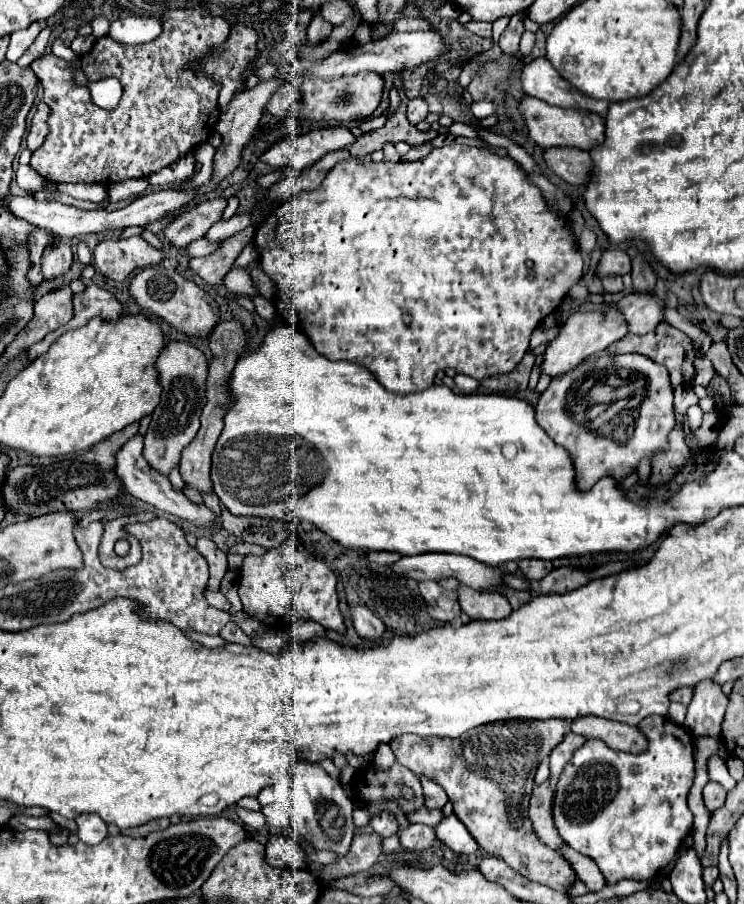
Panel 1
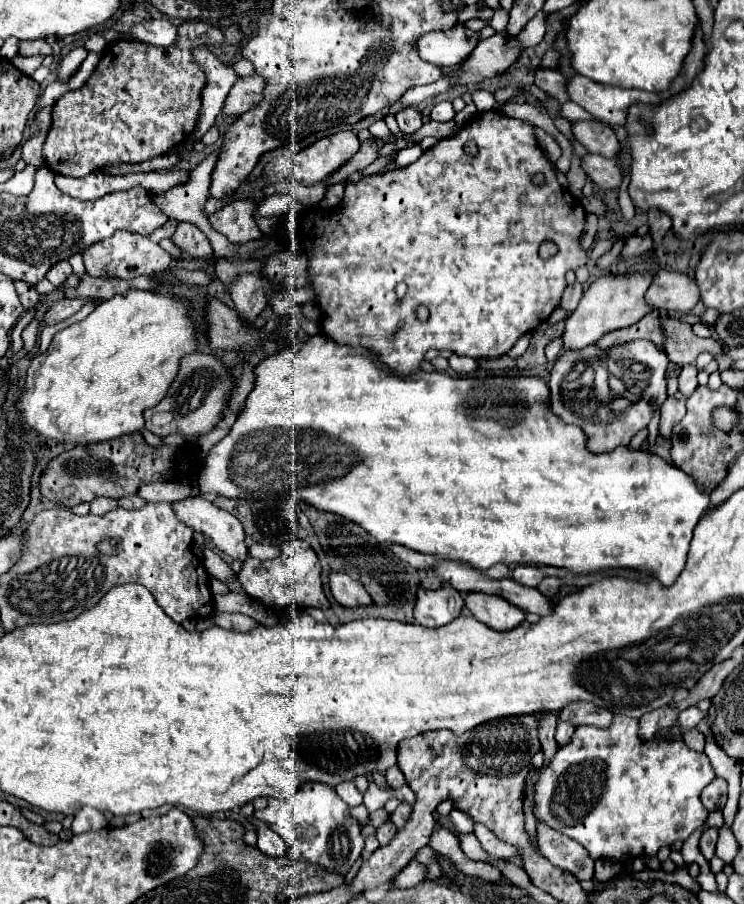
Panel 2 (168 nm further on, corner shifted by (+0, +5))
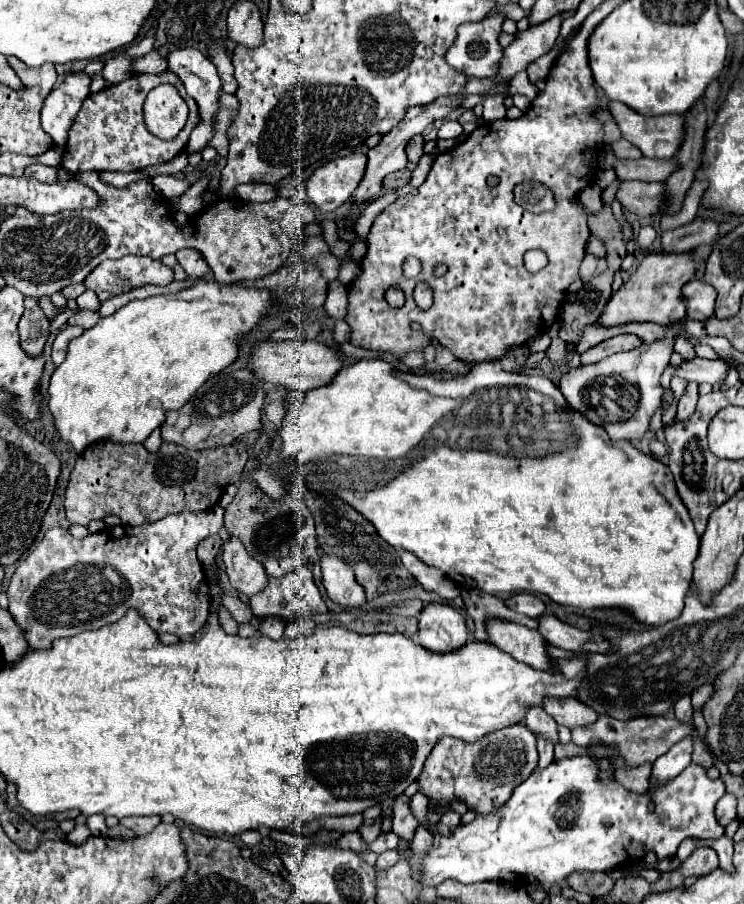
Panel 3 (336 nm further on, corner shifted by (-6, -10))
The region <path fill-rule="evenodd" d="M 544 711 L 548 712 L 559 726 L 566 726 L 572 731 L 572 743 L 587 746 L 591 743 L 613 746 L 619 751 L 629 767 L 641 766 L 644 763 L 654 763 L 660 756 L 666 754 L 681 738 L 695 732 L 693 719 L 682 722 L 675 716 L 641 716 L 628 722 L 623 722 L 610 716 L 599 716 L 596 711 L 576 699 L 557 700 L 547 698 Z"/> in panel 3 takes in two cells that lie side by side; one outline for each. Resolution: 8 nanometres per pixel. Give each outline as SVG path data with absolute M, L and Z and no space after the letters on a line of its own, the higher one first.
M547 698L544 711L548 712L559 726L566 728L592 727L599 715L592 708L576 699L557 700Z
M599 716L592 727L572 728L572 743L587 746L591 743L613 746L619 751L629 767L641 766L644 763L654 763L660 756L666 754L681 738L695 732L693 719L682 722L675 716L641 716L628 722L623 722L610 716Z

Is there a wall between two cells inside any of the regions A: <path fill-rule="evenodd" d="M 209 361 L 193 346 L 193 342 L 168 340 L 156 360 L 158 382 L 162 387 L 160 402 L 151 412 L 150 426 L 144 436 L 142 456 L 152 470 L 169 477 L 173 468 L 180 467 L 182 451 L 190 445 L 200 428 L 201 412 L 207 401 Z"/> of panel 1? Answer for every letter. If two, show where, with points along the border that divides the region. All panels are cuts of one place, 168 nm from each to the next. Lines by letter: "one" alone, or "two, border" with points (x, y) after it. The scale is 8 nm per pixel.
A: one

